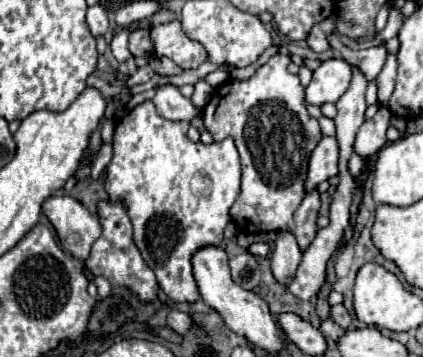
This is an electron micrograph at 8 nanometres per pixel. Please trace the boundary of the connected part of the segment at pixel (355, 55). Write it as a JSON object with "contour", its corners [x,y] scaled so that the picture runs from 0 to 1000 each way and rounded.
{"contour":[[[891,126],[891,132],[877,132],[877,137],[858,137],[858,143],[844,143],[844,137],[830,137],[830,132],[811,132],[806,137],[806,160],[816,171],[825,171],[825,176],[849,182],[849,193],[863,204],[863,216],[872,216],[872,227],[887,227],[896,199],[910,182],[915,143],[910,143],[905,126]]]}

